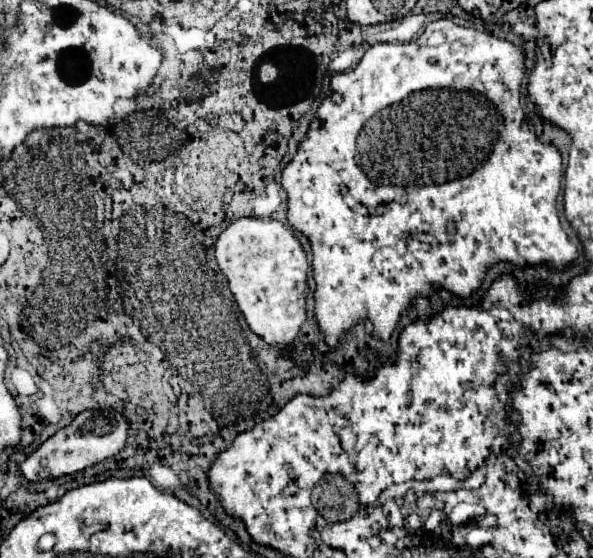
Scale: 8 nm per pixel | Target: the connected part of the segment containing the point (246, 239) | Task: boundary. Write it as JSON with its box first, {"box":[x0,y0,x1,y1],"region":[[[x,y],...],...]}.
{"box":[214,219,308,345],"region":[[[236,219],[216,239],[214,255],[248,327],[268,345],[294,341],[306,319],[308,261],[290,229],[270,219]]]}

